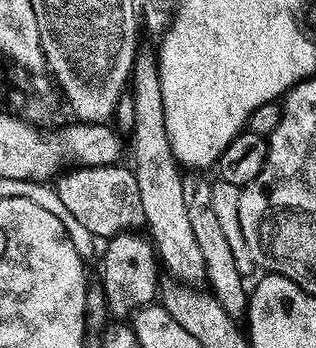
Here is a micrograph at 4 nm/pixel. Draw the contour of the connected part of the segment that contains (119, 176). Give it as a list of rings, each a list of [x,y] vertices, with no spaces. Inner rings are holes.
[[[81,165],[76,169],[78,171],[66,170],[56,180],[55,190],[59,201],[63,201],[63,205],[75,213],[75,217],[79,217],[79,222],[87,225],[92,235],[112,237],[128,232],[129,222],[142,218],[139,187],[134,174],[128,170],[117,172],[117,169],[106,169],[104,166]]]

